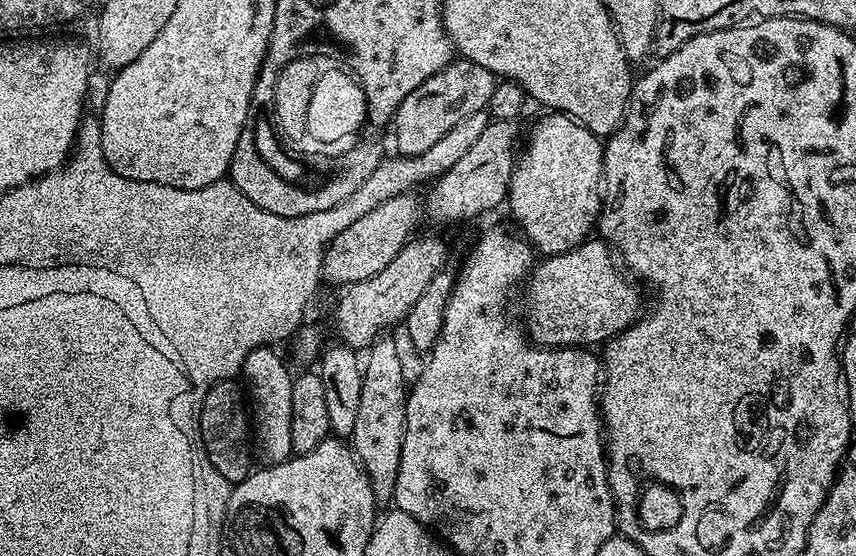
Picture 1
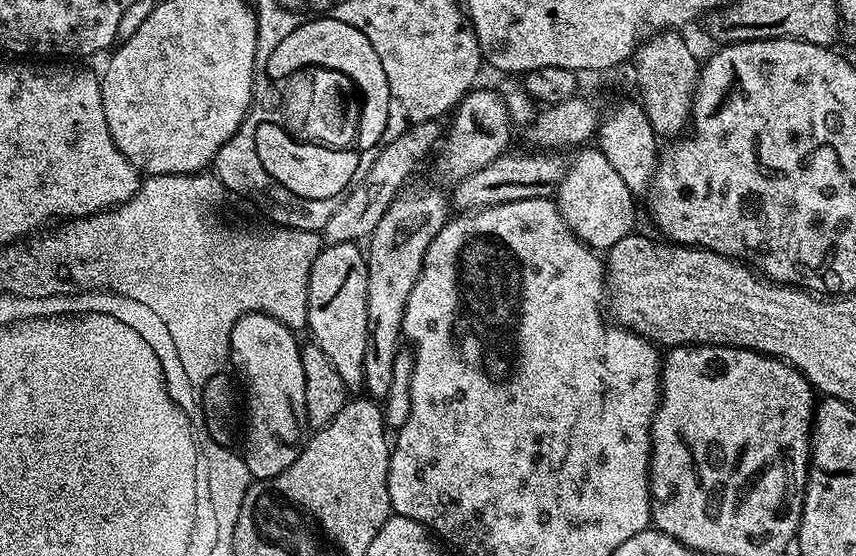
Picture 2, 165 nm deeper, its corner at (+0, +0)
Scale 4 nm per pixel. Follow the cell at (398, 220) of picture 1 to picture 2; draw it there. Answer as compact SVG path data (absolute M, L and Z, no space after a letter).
M473 87L472 91L456 105L451 113L452 125L446 128L446 139L439 149L435 160L438 164L436 172L445 176L449 182L455 182L482 170L482 166L490 166L498 157L509 151L514 125L508 116L508 105L499 91L488 88Z

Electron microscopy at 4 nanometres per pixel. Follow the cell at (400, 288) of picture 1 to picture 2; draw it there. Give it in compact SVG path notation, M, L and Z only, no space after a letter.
M509 150L498 157L490 166L455 181L456 190L450 194L450 204L457 213L474 212L506 202L518 202L526 198L545 198L553 195L556 185L562 182L566 169L566 160L556 150L528 150L532 152L515 152Z

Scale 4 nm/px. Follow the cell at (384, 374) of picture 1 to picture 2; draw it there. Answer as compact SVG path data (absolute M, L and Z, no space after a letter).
M412 188L401 191L396 201L382 214L382 222L374 226L366 241L368 277L366 278L366 358L364 359L364 388L372 398L384 398L393 381L393 365L397 352L402 348L404 331L404 307L410 298L410 290L424 265L424 255L436 235L450 219L450 200L440 188Z

